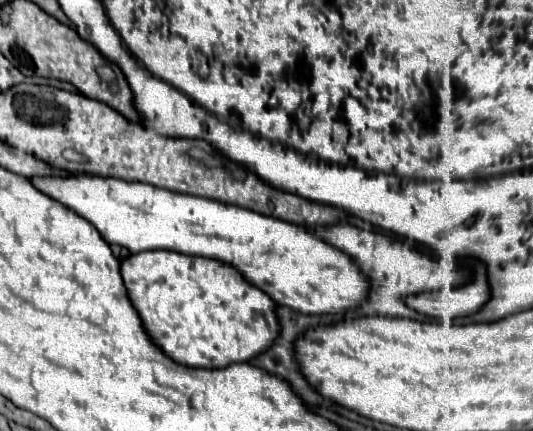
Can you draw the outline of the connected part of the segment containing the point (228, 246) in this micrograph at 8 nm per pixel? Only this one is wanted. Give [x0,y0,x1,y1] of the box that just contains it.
[33,174,369,314]

